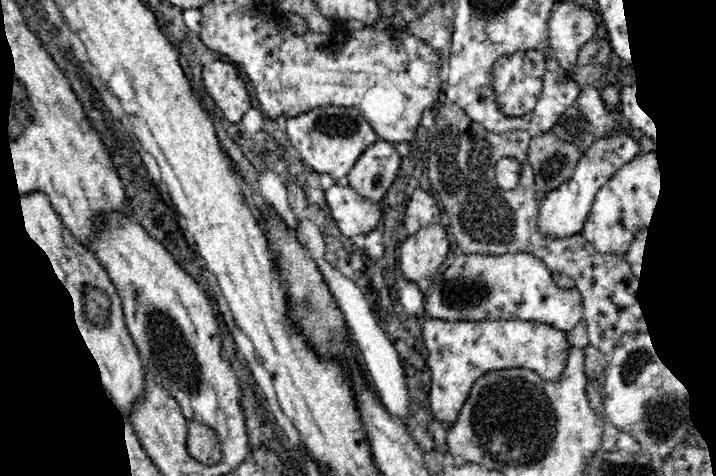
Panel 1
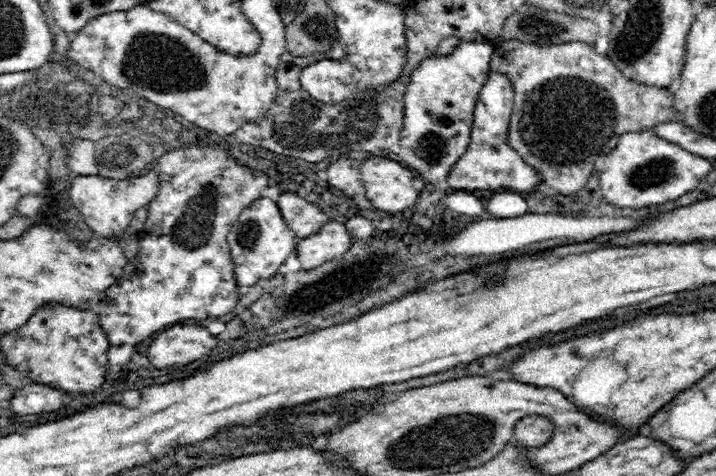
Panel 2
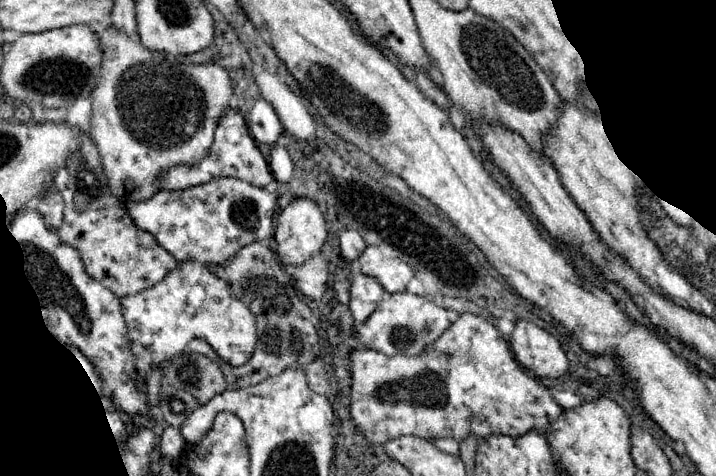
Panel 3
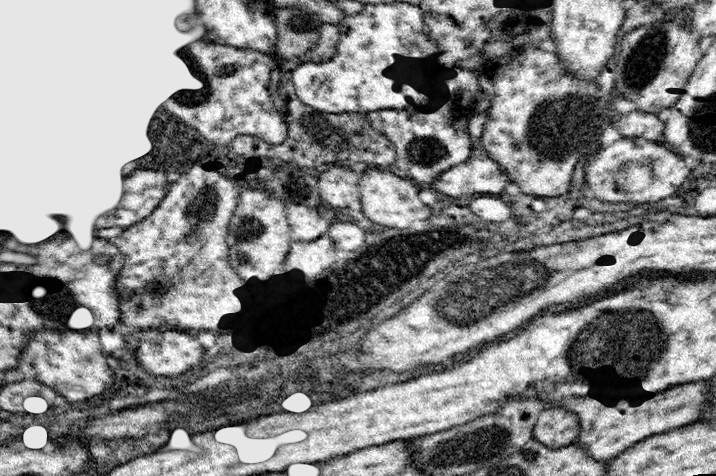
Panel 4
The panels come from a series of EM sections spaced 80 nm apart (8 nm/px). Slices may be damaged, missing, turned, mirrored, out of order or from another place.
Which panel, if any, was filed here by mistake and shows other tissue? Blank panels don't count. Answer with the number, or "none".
none

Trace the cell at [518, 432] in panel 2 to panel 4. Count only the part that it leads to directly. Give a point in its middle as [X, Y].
[557, 429]

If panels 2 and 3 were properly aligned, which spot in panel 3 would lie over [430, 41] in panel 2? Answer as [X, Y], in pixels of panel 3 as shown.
[150, 262]

